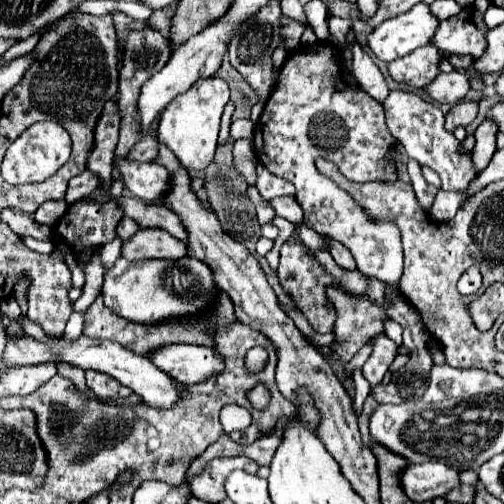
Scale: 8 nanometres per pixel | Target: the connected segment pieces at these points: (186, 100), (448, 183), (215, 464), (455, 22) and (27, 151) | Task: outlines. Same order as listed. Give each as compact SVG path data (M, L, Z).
M206 77L198 79L186 93L176 95L162 111L158 123L158 139L180 159L180 163L186 169L204 171L212 163L218 143L220 115L228 99L230 99L230 89L226 81L218 77Z
M398 89L398 91L390 91L390 95L386 97L384 111L386 111L386 123L392 137L404 147L408 157L416 159L420 165L434 169L440 175L446 191L464 193L468 189L468 185L476 179L476 167L472 163L472 155L462 153L456 137L452 133L446 133L444 113L438 109L438 105Z
M222 457L212 459L208 467L190 481L192 495L198 499L204 499L208 503L222 503L226 499L224 481L234 469L244 469L246 473L256 473L258 465L250 461L248 457Z
M466 7L460 15L440 21L440 31L436 31L432 45L436 43L436 47L450 55L472 55L478 59L488 47L486 33L488 25L484 23L484 15L476 7Z
M54 121L34 123L8 147L4 161L2 161L2 177L10 185L46 181L68 161L68 147L70 145L72 145L70 135L64 127L60 127L60 123L54 123Z

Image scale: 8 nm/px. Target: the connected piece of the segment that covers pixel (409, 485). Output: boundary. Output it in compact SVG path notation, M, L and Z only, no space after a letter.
M422 463L408 465L400 475L404 493L412 501L432 501L434 497L446 495L460 485L460 475L456 469L444 463Z

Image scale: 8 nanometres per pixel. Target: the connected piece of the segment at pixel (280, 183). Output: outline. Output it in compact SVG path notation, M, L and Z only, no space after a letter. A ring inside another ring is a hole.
M258 165L258 179L256 179L256 187L260 191L260 195L264 199L272 199L272 197L294 196L295 187L292 187L288 181L272 175L264 165Z

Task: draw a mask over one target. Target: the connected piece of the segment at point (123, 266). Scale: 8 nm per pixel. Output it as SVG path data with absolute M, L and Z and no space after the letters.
M120 257L116 265L104 275L104 285L102 285L102 295L104 303L118 313L124 319L134 319L136 323L160 323L162 319L168 317L184 317L184 315L194 315L196 311L204 309L208 303L212 303L212 291L216 291L216 283L212 281L212 273L208 271L206 263L200 263L192 257L192 263L184 265L188 273L196 277L196 294L193 298L186 295L176 295L176 291L164 287L164 275L174 269L174 261L161 259L142 259L142 261L128 261Z

